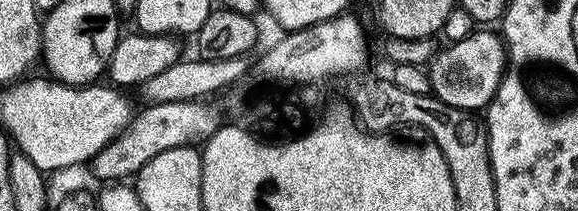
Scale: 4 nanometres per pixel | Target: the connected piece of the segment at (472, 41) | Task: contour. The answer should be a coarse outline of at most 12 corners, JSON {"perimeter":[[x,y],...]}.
{"perimeter":[[494,30],[447,43],[428,65],[448,106],[485,109],[506,68]]}

